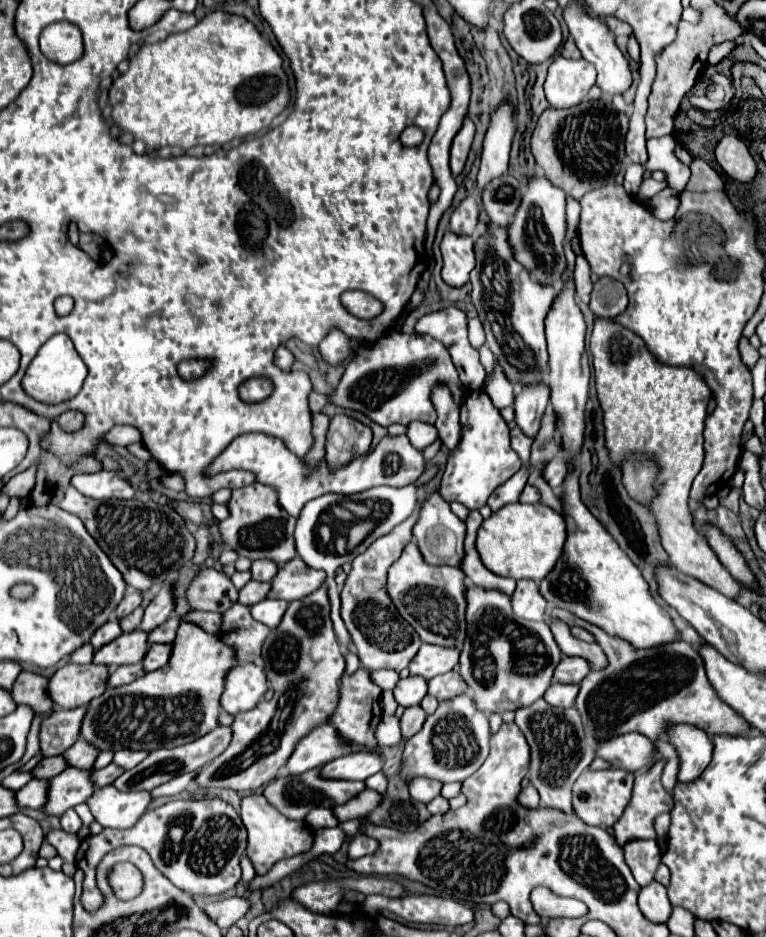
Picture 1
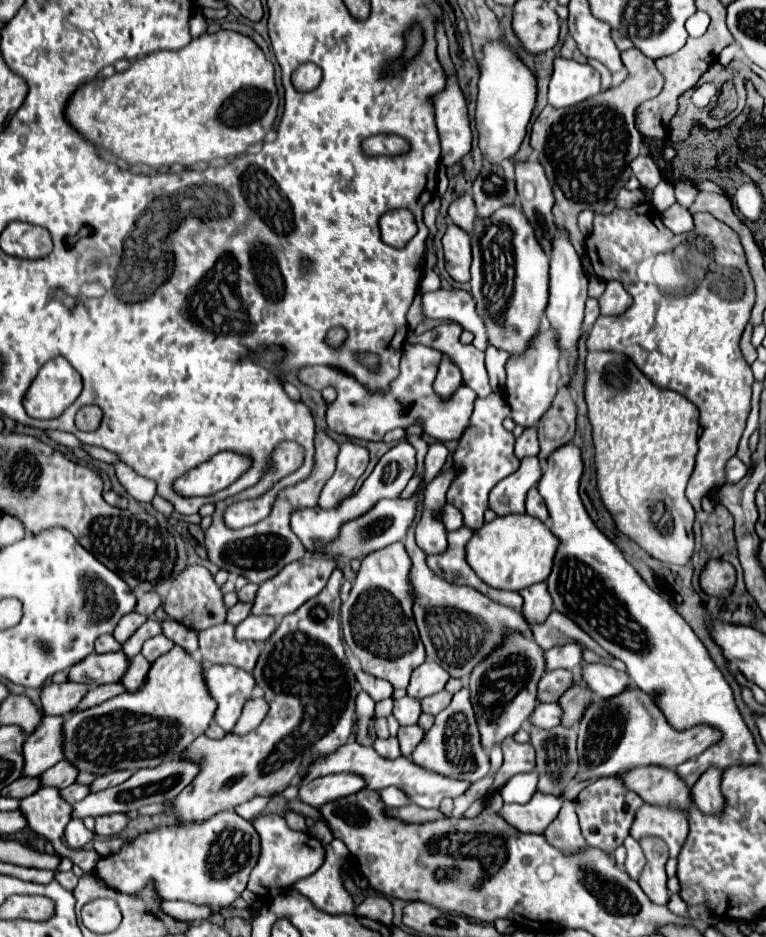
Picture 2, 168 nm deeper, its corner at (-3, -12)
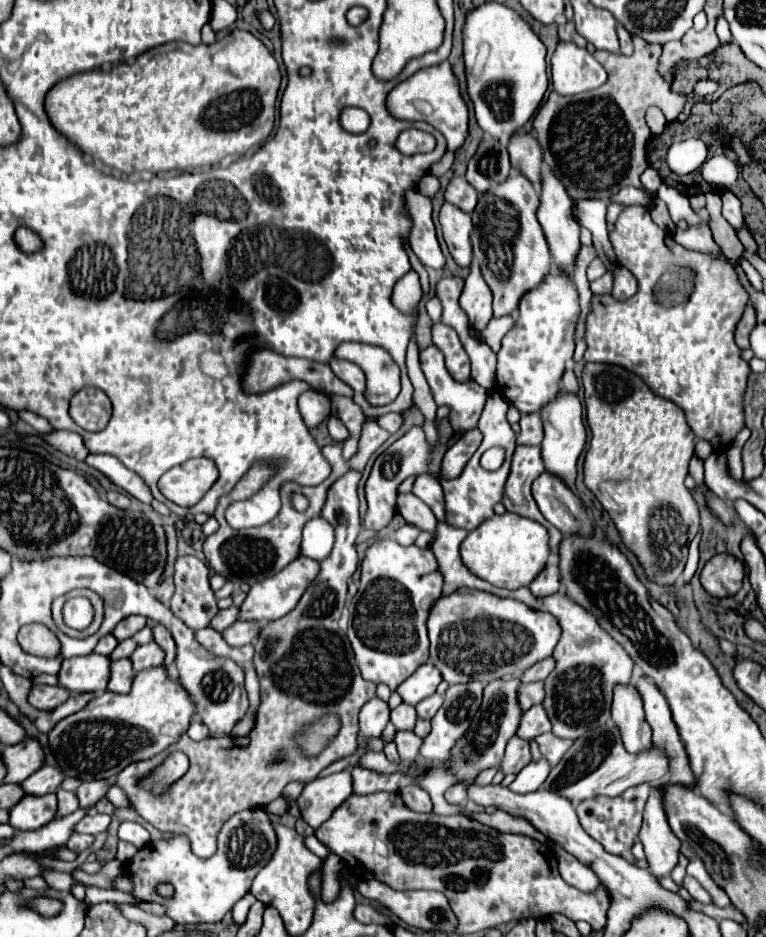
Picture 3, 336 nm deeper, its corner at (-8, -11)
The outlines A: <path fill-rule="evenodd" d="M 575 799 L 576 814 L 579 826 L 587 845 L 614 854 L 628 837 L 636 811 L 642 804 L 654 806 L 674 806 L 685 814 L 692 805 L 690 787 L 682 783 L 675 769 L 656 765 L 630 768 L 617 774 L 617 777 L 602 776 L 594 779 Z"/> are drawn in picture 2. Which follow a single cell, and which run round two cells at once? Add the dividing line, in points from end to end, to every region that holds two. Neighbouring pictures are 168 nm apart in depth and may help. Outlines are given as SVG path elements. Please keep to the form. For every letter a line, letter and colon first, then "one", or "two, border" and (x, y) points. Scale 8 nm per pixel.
A: two, border (616, 777), (630, 789), (645, 802)

